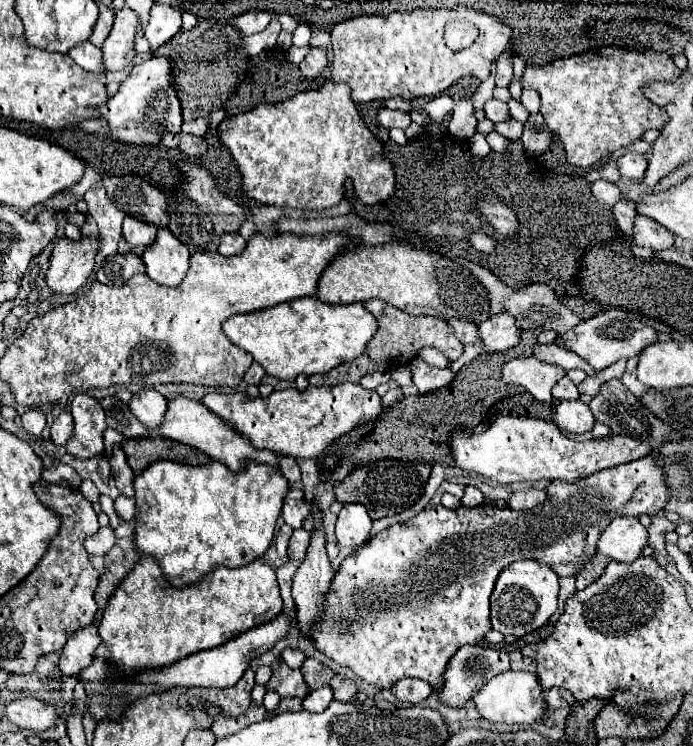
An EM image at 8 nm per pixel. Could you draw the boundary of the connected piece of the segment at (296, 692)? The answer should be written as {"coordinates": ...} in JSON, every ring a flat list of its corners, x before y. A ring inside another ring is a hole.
{"coordinates":[[280,659,280,666,276,672,272,672,272,678,266,682,268,690,276,690,280,692,280,696,298,696,304,698,308,694,308,690,302,684,302,674,300,670,292,670,290,666,286,666,284,661]]}

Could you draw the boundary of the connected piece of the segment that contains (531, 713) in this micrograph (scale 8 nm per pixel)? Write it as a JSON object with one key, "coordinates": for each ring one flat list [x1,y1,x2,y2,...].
{"coordinates":[[508,670,500,676,494,676,492,682,480,688,474,696,474,704,482,718,496,724,518,724,518,726,532,726,534,722,544,718,546,712,546,690,540,686,538,678,530,672,514,672]]}

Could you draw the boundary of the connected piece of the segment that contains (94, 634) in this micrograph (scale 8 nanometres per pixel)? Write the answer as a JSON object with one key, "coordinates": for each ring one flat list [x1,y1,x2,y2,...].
{"coordinates":[[86,626,84,630,78,630,70,642,66,642,62,654,60,654,60,674,62,676,76,676,80,670,84,670,94,660,94,650,100,644,100,636,96,626]]}

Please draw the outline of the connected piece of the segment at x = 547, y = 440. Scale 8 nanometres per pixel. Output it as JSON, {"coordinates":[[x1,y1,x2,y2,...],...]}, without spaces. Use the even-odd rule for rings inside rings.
{"coordinates":[[498,416,498,420,480,434,472,434,468,430,454,430,450,434,448,448,458,468,482,474,484,478,498,480,500,484,542,478,574,482,598,470,626,464,652,452,652,446,648,442,618,434,610,434,600,440,574,442,564,438,554,422,520,416]]}

